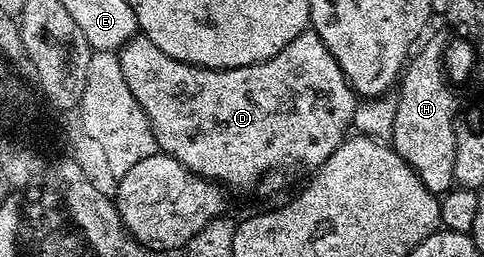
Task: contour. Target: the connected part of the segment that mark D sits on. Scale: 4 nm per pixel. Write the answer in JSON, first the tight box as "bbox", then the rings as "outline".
{"bbox":[117,31,357,193],"outline":[[[313,31],[297,35],[293,43],[281,47],[281,51],[267,61],[232,69],[207,69],[203,65],[178,61],[165,55],[153,39],[142,35],[127,40],[117,54],[129,90],[151,124],[158,152],[177,159],[177,163],[198,177],[205,177],[228,190],[251,193],[266,177],[275,181],[298,169],[314,171],[337,151],[352,128],[357,94],[331,58],[325,43],[321,43]]]}

